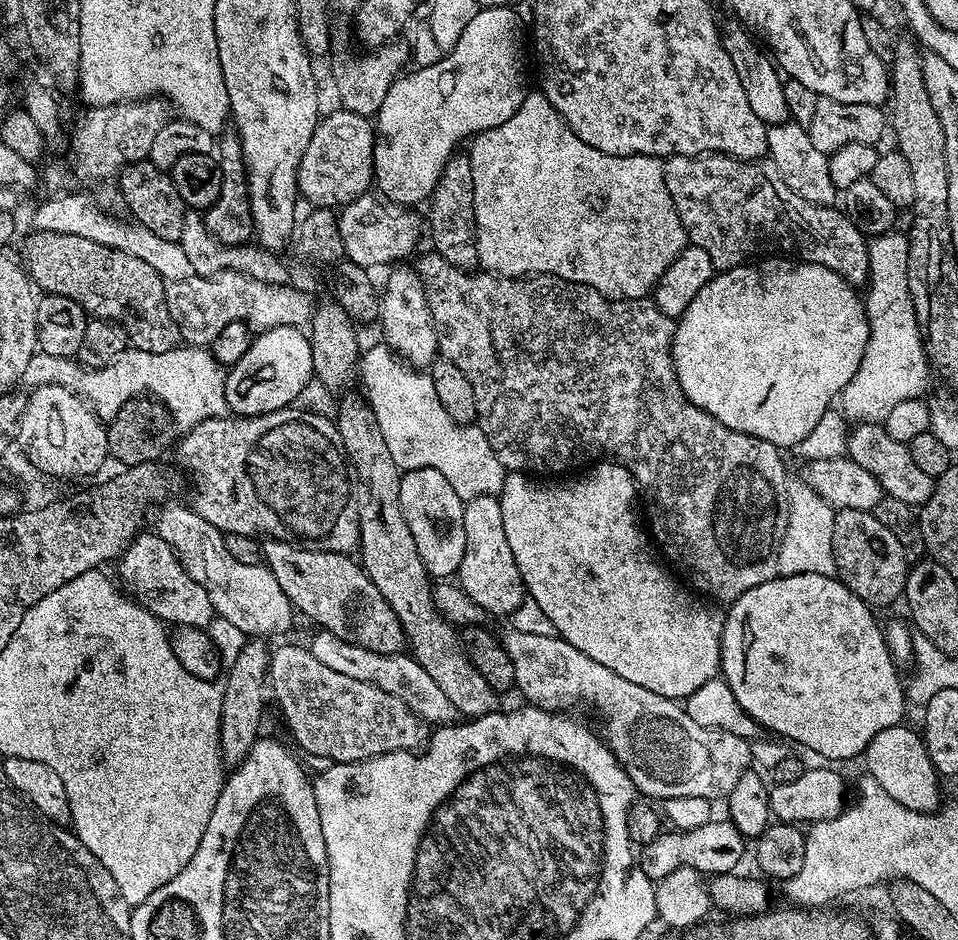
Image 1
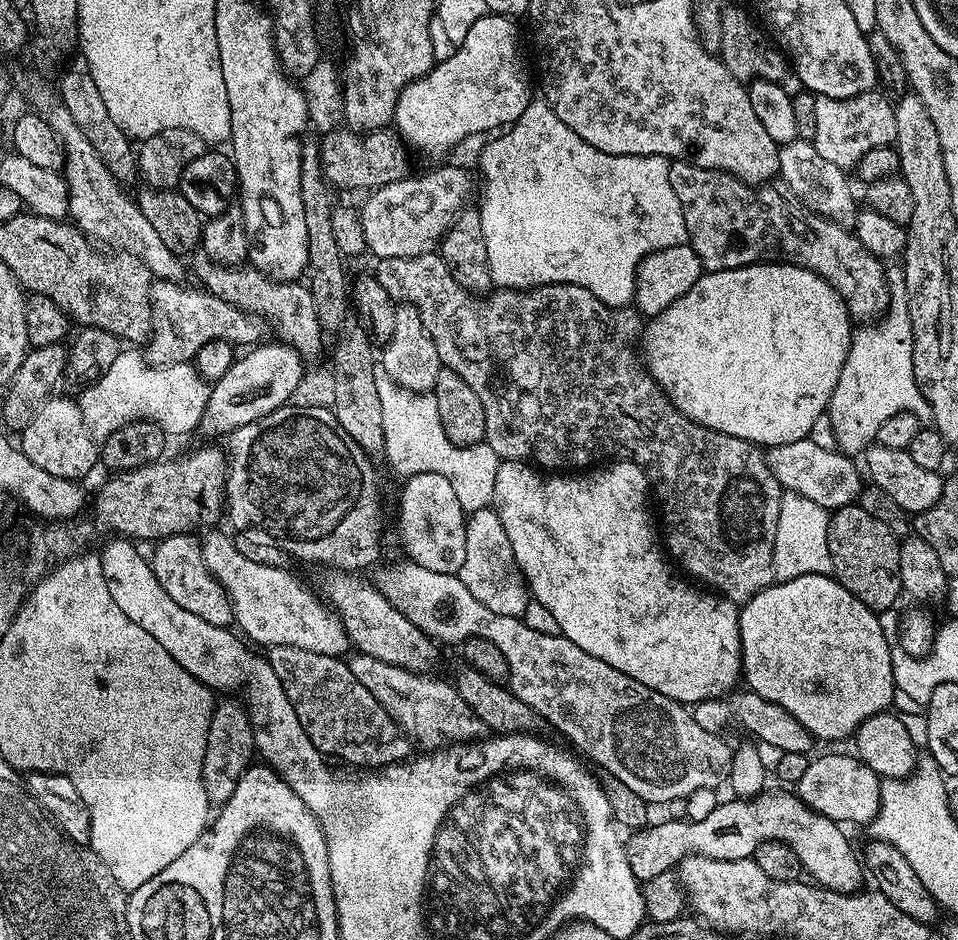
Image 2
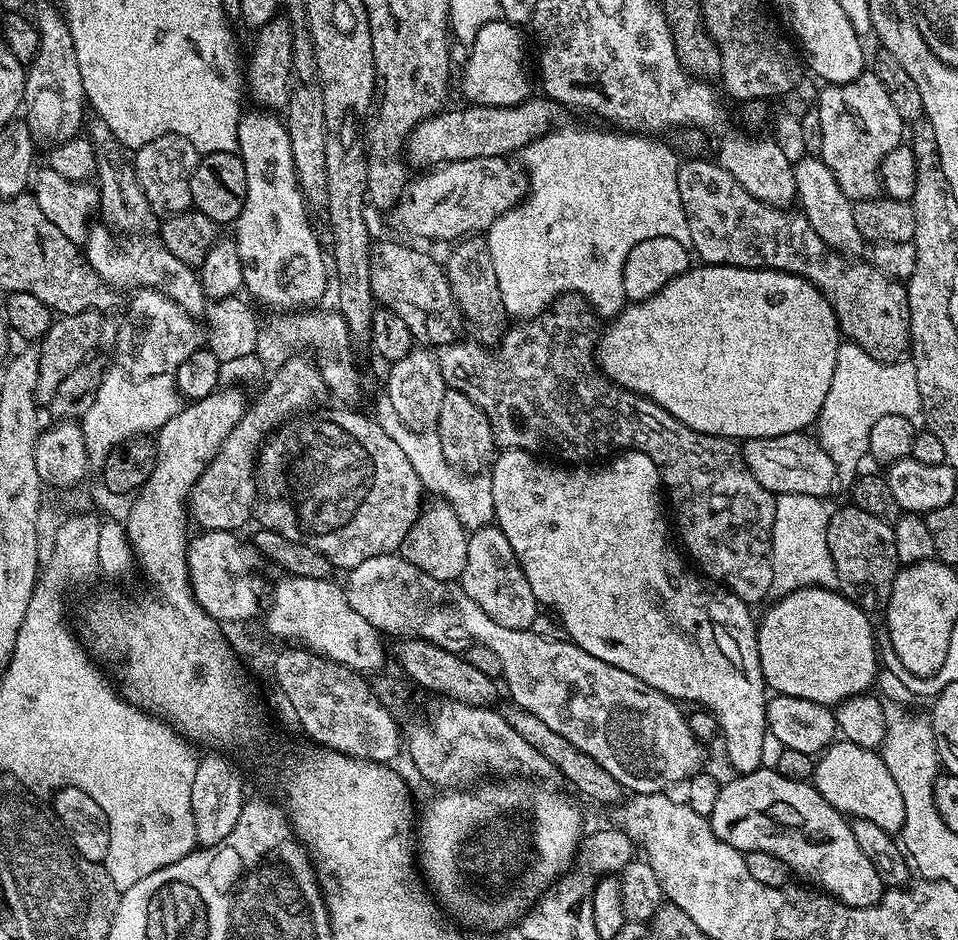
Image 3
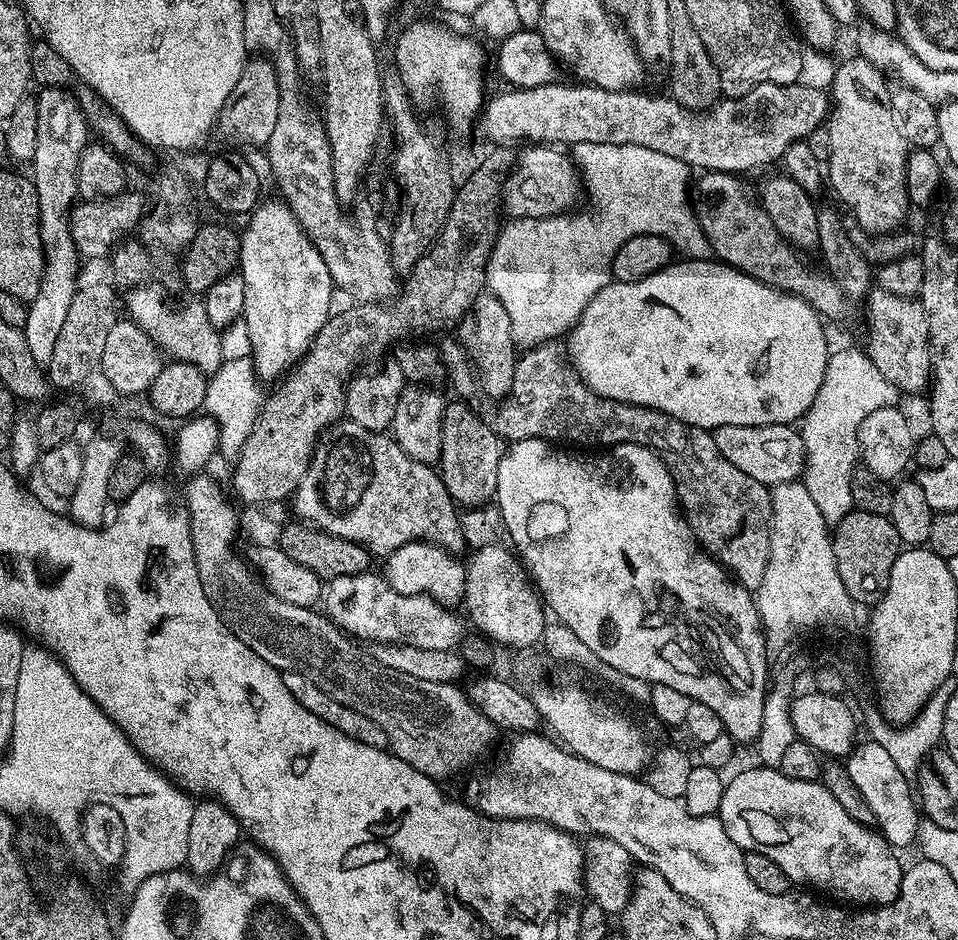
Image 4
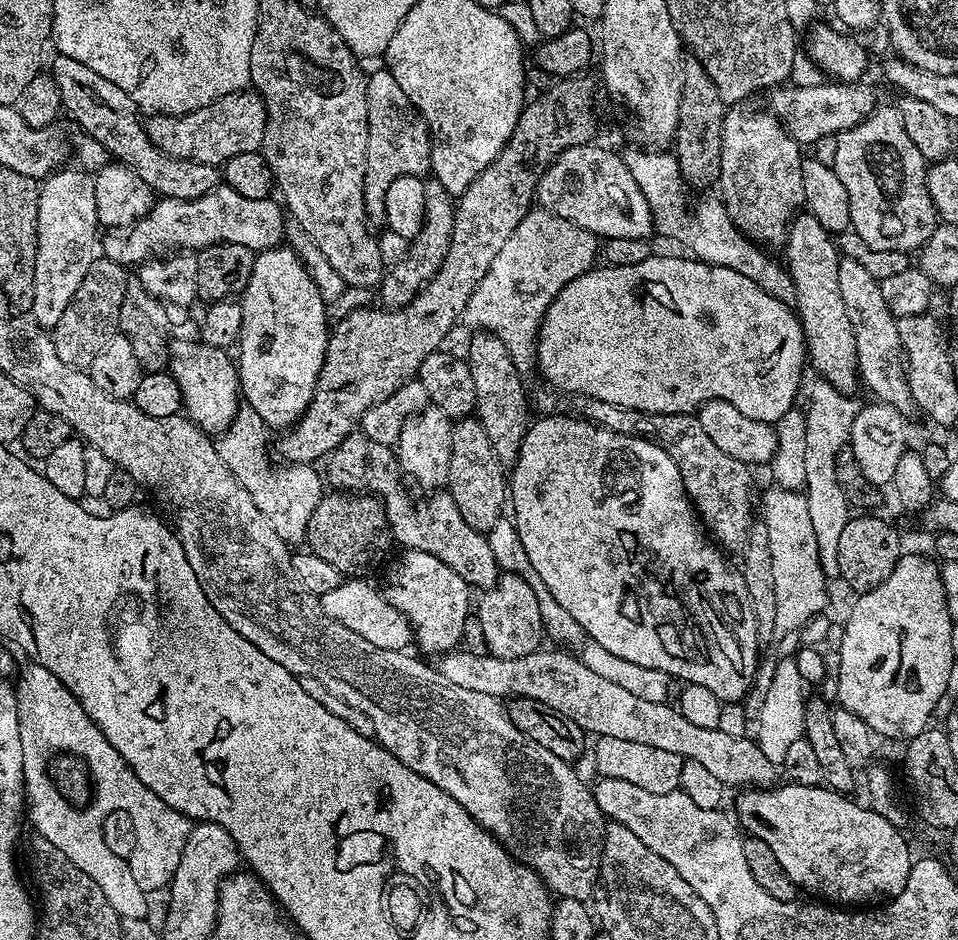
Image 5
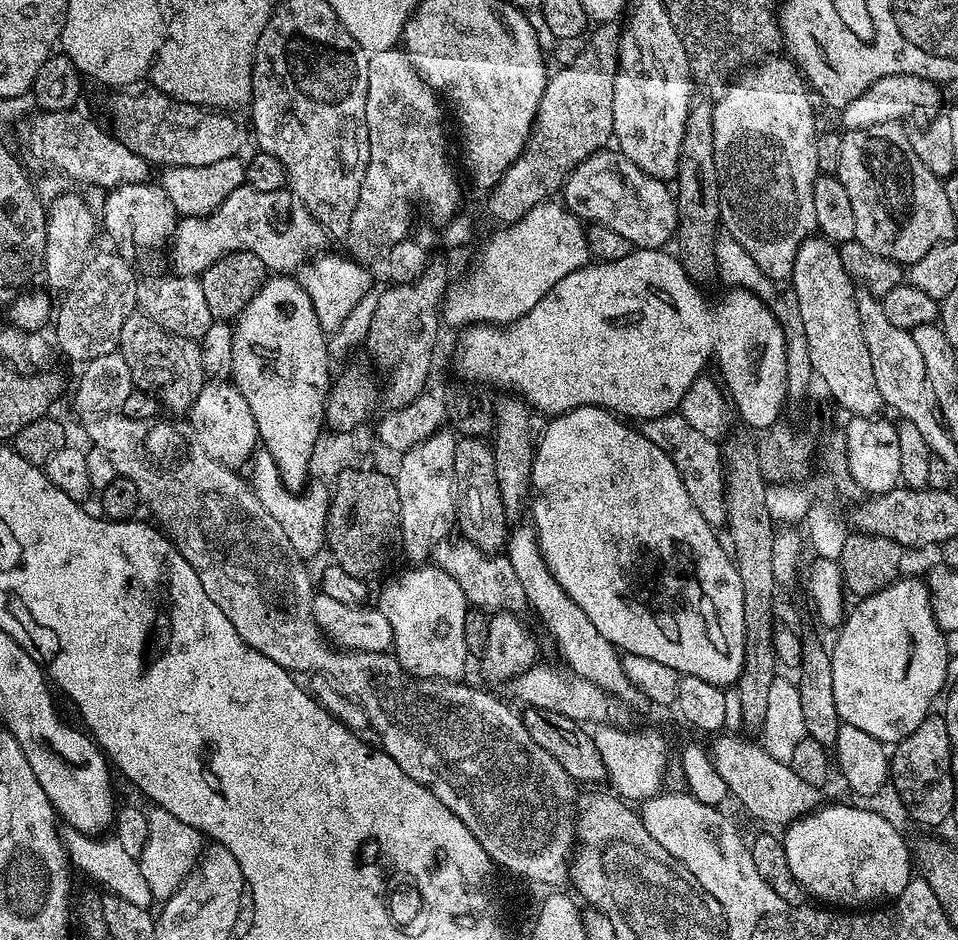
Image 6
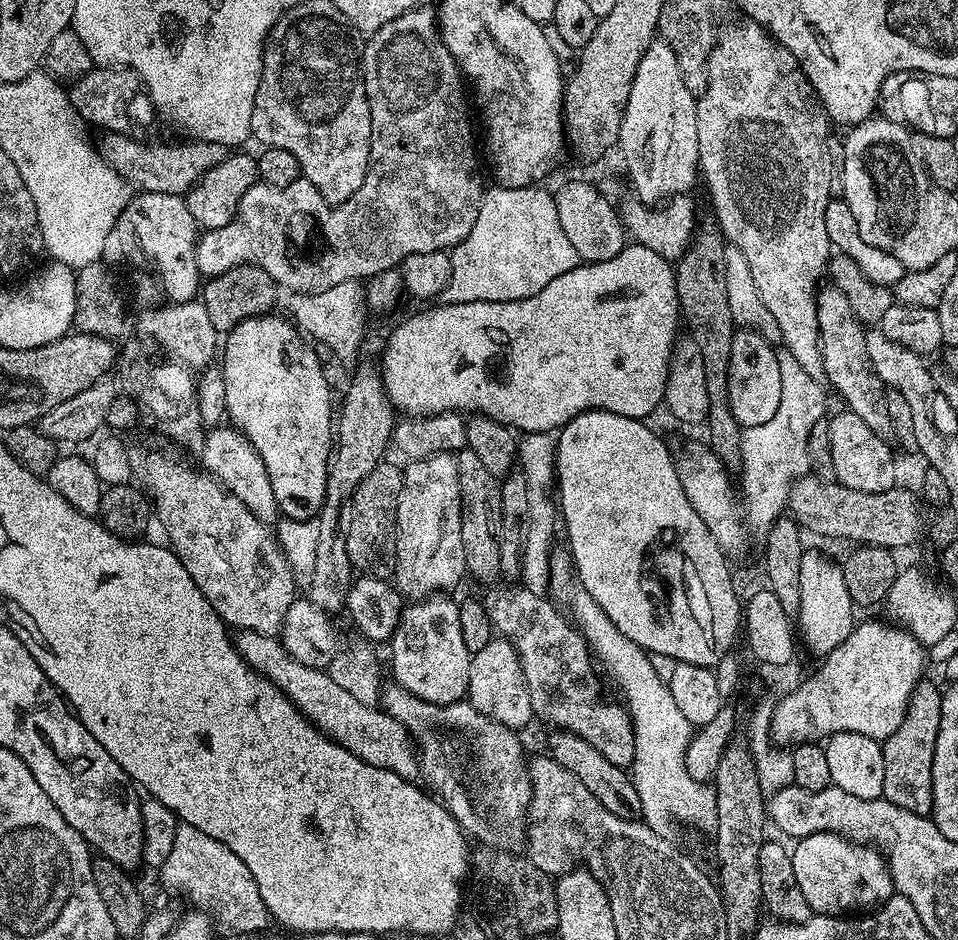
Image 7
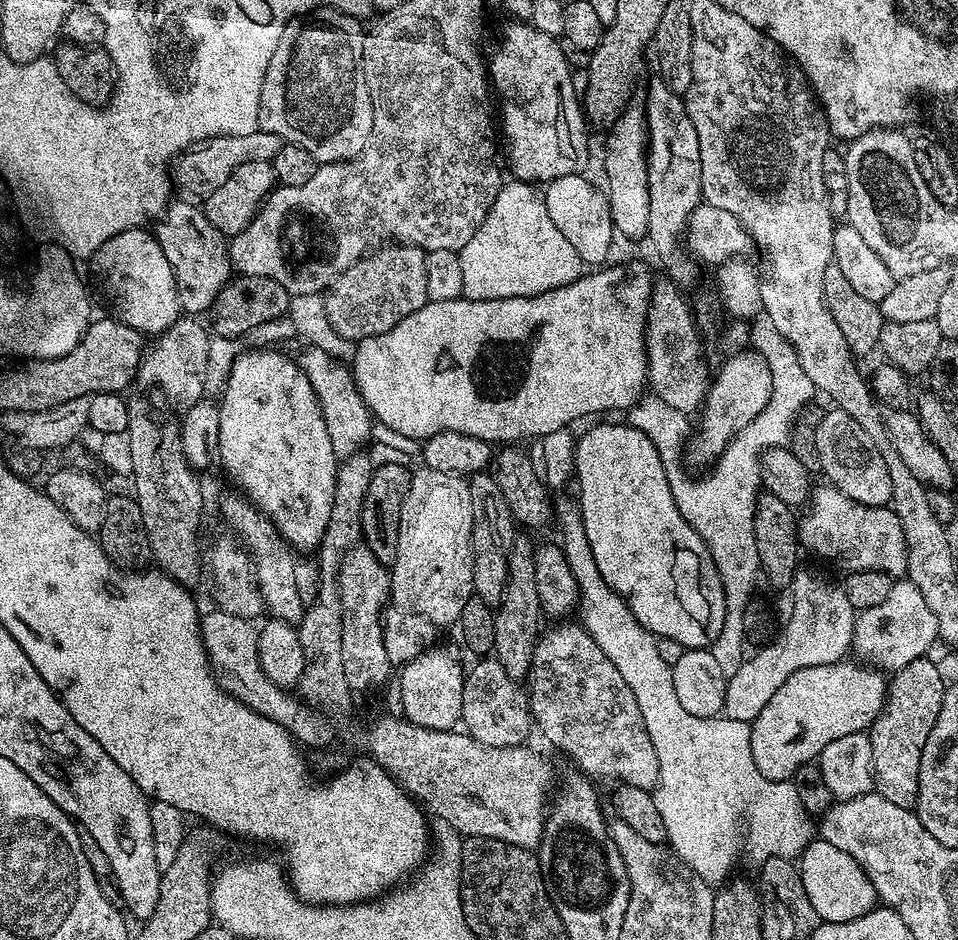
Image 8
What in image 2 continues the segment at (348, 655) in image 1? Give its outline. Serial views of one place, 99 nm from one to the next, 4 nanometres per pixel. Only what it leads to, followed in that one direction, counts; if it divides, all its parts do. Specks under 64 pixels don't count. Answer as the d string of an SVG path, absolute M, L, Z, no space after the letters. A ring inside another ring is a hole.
M359 654L349 655L346 663L350 674L354 674L354 678L358 678L374 698L378 698L381 706L404 729L408 739L424 747L421 749L439 750L449 744L476 742L485 735L484 723L474 710L470 710L470 706L466 706L449 681L447 684L444 680L431 680L431 675L402 670L398 666L390 666L390 662L378 662L378 658Z

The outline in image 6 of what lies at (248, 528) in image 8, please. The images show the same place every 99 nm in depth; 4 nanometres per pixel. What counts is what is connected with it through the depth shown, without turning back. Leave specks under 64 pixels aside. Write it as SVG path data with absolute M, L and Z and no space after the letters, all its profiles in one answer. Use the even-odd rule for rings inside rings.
M216 378L205 383L187 411L186 419L192 423L191 435L200 443L202 450L206 450L210 458L222 462L222 466L233 470L243 469L258 448L254 414L250 414L250 406L246 406L246 398L242 398L236 385L227 379Z

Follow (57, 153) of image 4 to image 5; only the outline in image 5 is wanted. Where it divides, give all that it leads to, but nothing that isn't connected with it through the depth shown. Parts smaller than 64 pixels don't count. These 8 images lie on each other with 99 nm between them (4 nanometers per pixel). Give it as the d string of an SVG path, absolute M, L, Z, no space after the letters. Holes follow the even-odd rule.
M73 166L61 167L52 173L40 184L40 197L38 198L38 222L36 223L36 261L34 262L34 298L30 302L31 319L35 320L41 328L51 330L58 326L58 318L70 306L70 298L78 290L82 278L86 278L86 270L90 270L94 253L97 251L96 228L96 185L89 173Z

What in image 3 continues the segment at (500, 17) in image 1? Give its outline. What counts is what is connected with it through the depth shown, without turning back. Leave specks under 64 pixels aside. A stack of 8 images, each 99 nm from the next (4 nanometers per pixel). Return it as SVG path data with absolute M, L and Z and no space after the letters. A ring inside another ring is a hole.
M503 18L492 21L479 30L470 45L472 53L464 64L464 77L460 80L460 88L469 105L505 108L529 99L528 68L524 65L524 52L520 49L524 44L520 32L517 25L509 24Z

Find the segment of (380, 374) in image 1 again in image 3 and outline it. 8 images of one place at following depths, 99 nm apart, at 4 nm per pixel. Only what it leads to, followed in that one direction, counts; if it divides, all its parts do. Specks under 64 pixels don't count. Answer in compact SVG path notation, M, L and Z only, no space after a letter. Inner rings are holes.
M380 398L377 402L376 412L375 415L382 430L386 430L386 434L390 434L394 442L398 442L398 447L402 450L402 454L406 454L410 466L414 466L414 474L418 474L421 484L429 493L435 494L449 504L454 514L458 514L458 522L462 522L464 528L469 530L487 528L495 521L491 475L469 474L457 468L456 465L446 462L446 454L442 454L442 442L435 431L416 432L410 426L403 424L398 414L394 414L394 406L390 406L386 398Z

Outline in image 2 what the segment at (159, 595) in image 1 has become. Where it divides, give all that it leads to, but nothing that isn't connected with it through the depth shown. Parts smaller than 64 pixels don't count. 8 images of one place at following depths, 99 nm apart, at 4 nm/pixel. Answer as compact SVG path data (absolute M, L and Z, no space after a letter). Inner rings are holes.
M188 534L165 536L162 546L153 547L156 549L153 550L152 556L150 552L150 563L154 578L158 580L162 590L166 590L166 594L170 594L170 598L178 602L178 606L182 606L182 610L190 610L190 614L198 614L198 618L206 618L206 622L214 626L229 627L234 620L232 604L220 583L209 574L197 541L191 540L192 538Z

